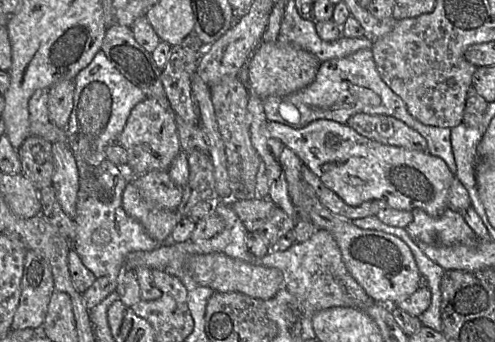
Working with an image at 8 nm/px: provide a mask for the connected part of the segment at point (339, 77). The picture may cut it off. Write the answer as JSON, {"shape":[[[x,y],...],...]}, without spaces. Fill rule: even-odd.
{"shape":[[[370,49],[359,50],[345,58],[321,62],[312,84],[296,92],[276,97],[282,99],[279,106],[280,114],[284,119],[283,124],[292,128],[303,128],[318,120],[346,124],[350,118],[360,113],[394,117],[420,133],[427,141],[427,152],[443,159],[453,174],[456,172],[451,129],[427,126],[411,116],[403,100],[381,79]],[[287,105],[296,108],[287,110],[285,108]]]}

